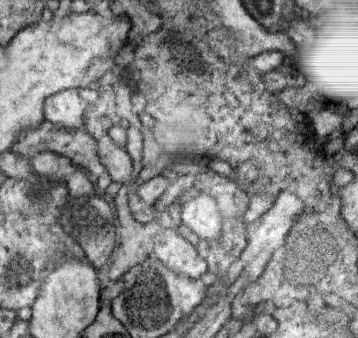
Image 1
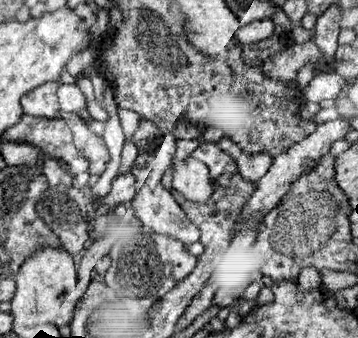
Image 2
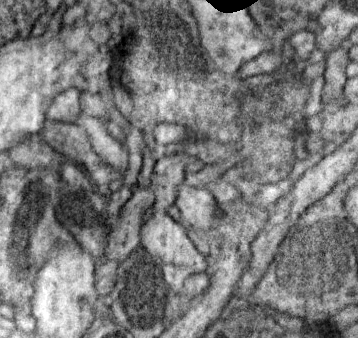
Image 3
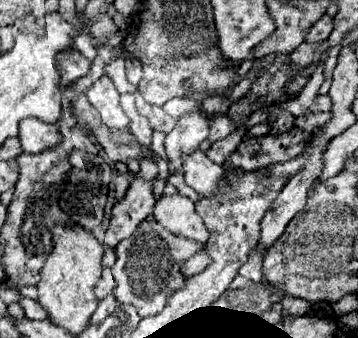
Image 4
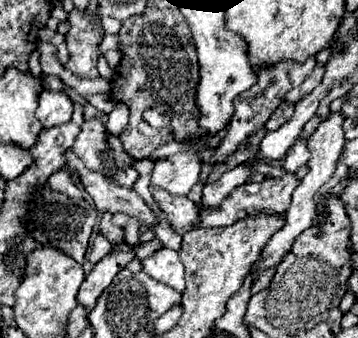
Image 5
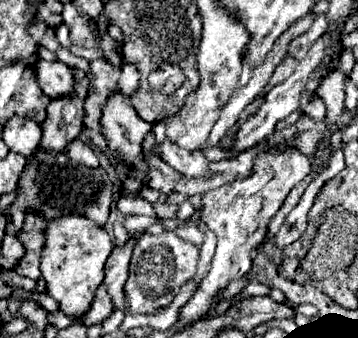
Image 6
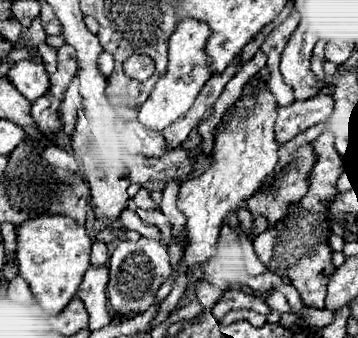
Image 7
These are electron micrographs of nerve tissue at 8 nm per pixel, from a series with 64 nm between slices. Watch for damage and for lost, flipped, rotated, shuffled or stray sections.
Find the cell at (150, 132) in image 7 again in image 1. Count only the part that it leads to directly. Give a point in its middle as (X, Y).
(202, 215)

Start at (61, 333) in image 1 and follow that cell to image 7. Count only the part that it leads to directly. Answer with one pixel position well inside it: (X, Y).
(54, 251)

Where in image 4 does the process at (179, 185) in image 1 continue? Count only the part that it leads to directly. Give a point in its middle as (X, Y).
(221, 150)

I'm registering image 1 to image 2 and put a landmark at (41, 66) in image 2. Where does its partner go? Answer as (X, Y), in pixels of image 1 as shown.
(63, 72)

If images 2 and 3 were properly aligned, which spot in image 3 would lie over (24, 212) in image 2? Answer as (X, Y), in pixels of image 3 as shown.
(45, 218)

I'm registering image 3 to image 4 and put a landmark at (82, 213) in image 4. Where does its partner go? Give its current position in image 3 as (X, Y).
(72, 222)

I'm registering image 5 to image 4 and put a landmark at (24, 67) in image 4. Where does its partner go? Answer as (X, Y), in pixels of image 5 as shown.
(6, 94)

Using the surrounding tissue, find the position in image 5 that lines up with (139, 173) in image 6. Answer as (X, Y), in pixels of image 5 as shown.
(121, 206)

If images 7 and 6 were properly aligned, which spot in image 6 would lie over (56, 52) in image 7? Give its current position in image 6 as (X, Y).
(84, 65)

